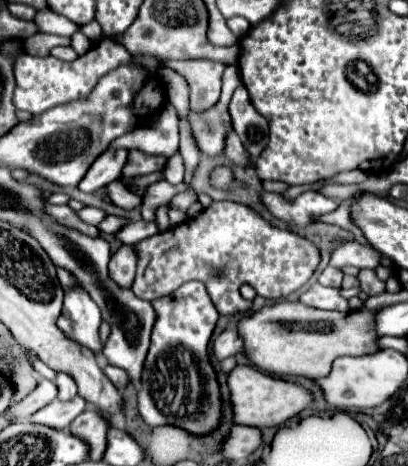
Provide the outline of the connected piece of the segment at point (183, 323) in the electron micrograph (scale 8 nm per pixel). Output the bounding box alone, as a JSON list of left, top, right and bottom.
[138,281,222,437]

